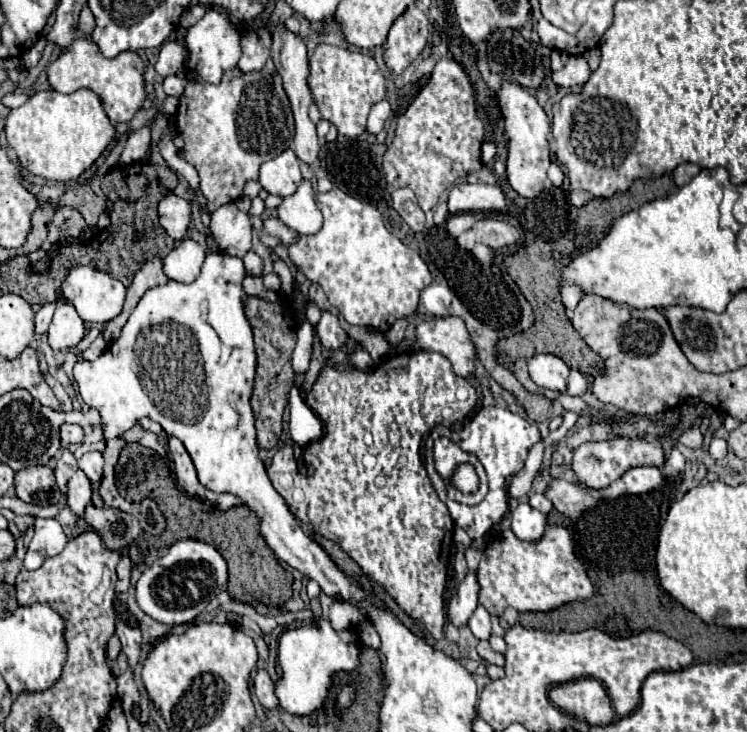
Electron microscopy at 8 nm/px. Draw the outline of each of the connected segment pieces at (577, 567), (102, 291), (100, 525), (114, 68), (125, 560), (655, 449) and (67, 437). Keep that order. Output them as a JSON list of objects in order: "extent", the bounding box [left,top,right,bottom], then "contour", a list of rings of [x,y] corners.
[{"extent":[476,525,594,615],"contour":[[[560,525],[546,527],[544,535],[534,543],[516,539],[510,529],[502,531],[502,537],[486,547],[476,575],[480,583],[480,603],[490,615],[502,615],[506,607],[514,607],[518,613],[546,613],[574,601],[586,601],[594,593],[584,565],[574,555],[572,537],[568,529]]]},{"extent":[62,267,126,323],"contour":[[[76,267],[66,275],[66,279],[62,283],[62,297],[74,303],[74,307],[78,309],[78,313],[84,321],[108,323],[110,319],[114,319],[122,311],[126,287],[122,285],[122,281],[110,277],[104,271],[98,271],[94,267]]]},{"extent":[84,503,142,551],"contour":[[[90,503],[86,505],[84,519],[102,537],[106,547],[114,551],[122,551],[124,547],[128,547],[142,531],[134,515],[112,507],[94,507]]]},{"extent":[48,37,146,123],"contour":[[[88,37],[76,39],[68,51],[60,53],[58,59],[48,65],[48,81],[52,89],[60,93],[74,93],[82,87],[94,91],[102,99],[106,115],[112,123],[130,121],[146,101],[144,61],[140,59],[140,55],[136,51],[124,51],[122,55],[106,59]]]},{"extent":[116,555,134,592],"contour":[[[122,555],[120,561],[116,567],[116,574],[118,581],[116,582],[116,591],[123,592],[130,586],[130,576],[134,563],[131,561],[128,555]]]},{"extent":[572,437,664,489],"contour":[[[612,437],[606,441],[594,441],[584,443],[574,451],[572,469],[580,483],[584,483],[590,489],[602,489],[620,479],[628,469],[640,467],[640,465],[656,465],[660,467],[664,463],[664,451],[660,445],[654,445],[646,439],[630,439],[630,437]]]},{"extent":[60,423,84,445],"contour":[[[64,423],[60,427],[60,435],[62,435],[62,443],[66,443],[66,445],[70,445],[70,443],[82,443],[82,439],[84,439],[84,431],[82,431],[80,425],[68,425],[68,423]]]}]

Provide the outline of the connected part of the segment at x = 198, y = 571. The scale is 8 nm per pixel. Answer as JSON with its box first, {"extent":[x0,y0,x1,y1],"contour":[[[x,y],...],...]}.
{"extent":[136,539,228,625],"contour":[[[196,539],[176,541],[166,555],[156,559],[136,583],[136,601],[144,613],[166,625],[182,625],[196,619],[208,607],[210,599],[226,589],[228,565],[224,557],[208,543]]]}

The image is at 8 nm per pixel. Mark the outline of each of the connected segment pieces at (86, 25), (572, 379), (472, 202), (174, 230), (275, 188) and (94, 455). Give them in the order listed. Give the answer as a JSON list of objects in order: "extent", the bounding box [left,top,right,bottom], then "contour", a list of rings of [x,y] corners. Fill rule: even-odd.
[{"extent":[78,9,94,35],"contour":[[[82,9],[78,29],[82,29],[86,35],[90,35],[90,33],[94,31],[94,15],[92,15],[92,11],[90,11],[90,9]]]},{"extent":[566,370,588,395],"contour":[[[571,370],[566,393],[568,395],[584,395],[586,391],[588,391],[586,376],[577,370]]]},{"extent":[448,183,506,215],"contour":[[[462,183],[452,187],[448,195],[450,215],[472,213],[472,211],[500,211],[504,205],[506,199],[498,185]]]},{"extent":[158,193,192,239],"contour":[[[170,193],[166,195],[160,205],[158,205],[158,215],[160,215],[160,223],[166,229],[166,233],[172,239],[184,239],[190,221],[192,221],[192,207],[190,201]]]},{"extent":[260,149,300,197],"contour":[[[286,149],[260,167],[260,185],[272,195],[288,197],[298,189],[300,181],[300,161],[292,149]]]},{"extent":[78,451,104,483],"contour":[[[90,451],[90,453],[84,453],[80,459],[78,459],[78,467],[88,475],[88,479],[92,483],[98,483],[102,479],[102,465],[104,465],[104,457],[100,451]]]}]

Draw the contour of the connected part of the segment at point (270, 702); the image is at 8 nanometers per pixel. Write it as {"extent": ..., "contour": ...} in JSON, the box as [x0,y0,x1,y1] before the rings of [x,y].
{"extent":[254,669,278,709],"contour":[[[258,669],[256,677],[254,677],[254,691],[256,691],[258,701],[264,709],[276,709],[278,707],[278,699],[274,695],[274,683],[264,669]]]}

